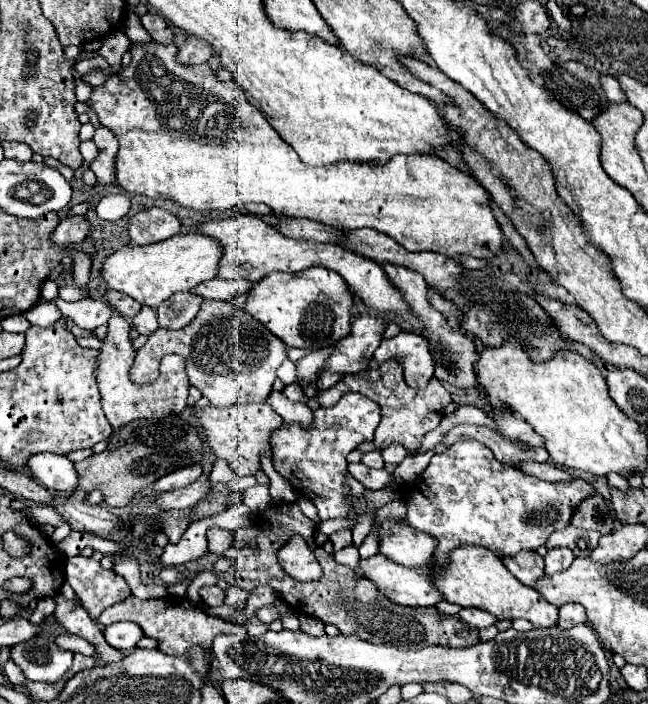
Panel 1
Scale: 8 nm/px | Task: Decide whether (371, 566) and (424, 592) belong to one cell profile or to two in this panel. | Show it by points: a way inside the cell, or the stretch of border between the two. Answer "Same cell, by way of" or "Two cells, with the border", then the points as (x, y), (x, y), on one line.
Same cell, by way of (396, 579)

